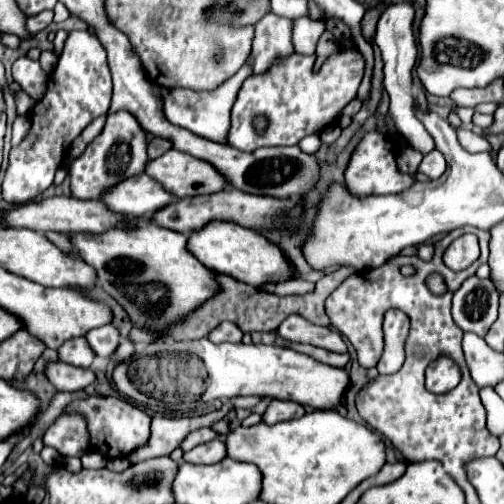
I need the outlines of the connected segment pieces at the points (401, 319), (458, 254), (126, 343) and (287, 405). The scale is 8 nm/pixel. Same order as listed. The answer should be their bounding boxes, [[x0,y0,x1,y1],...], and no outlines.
[[376,309,410,375],[444,233,480,271],[117,338,135,362],[262,399,306,425]]

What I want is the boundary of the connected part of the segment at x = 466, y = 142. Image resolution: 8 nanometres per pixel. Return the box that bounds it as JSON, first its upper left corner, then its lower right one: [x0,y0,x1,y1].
[456,129,492,153]

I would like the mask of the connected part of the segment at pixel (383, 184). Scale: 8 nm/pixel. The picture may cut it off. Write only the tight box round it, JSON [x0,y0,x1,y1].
[346,133,414,197]

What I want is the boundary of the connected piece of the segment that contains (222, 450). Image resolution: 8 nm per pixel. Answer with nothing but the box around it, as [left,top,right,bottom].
[184,441,226,465]

